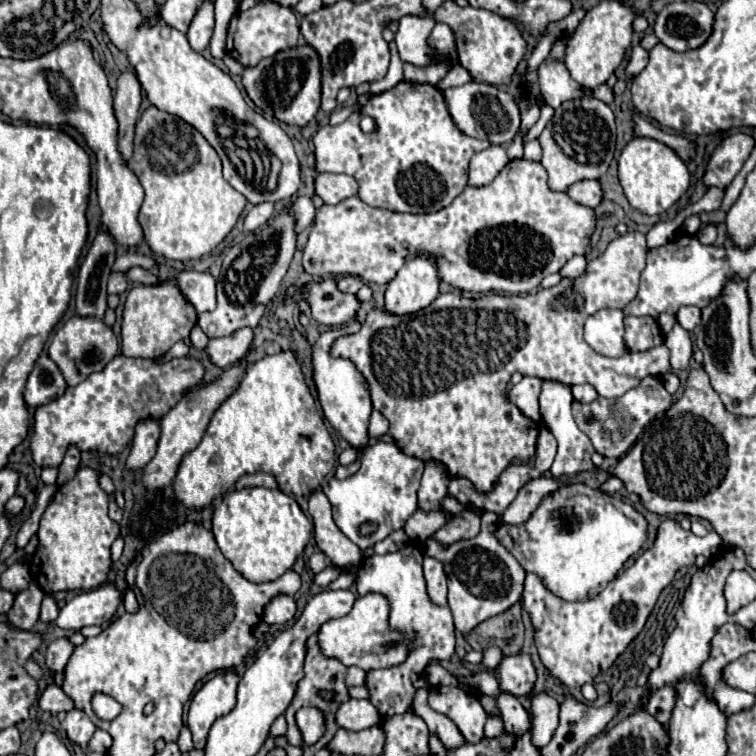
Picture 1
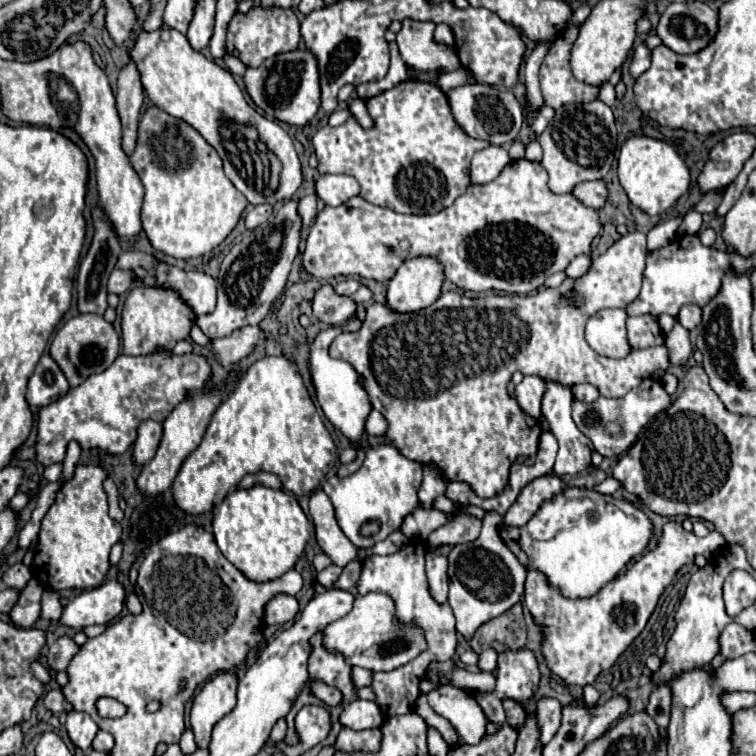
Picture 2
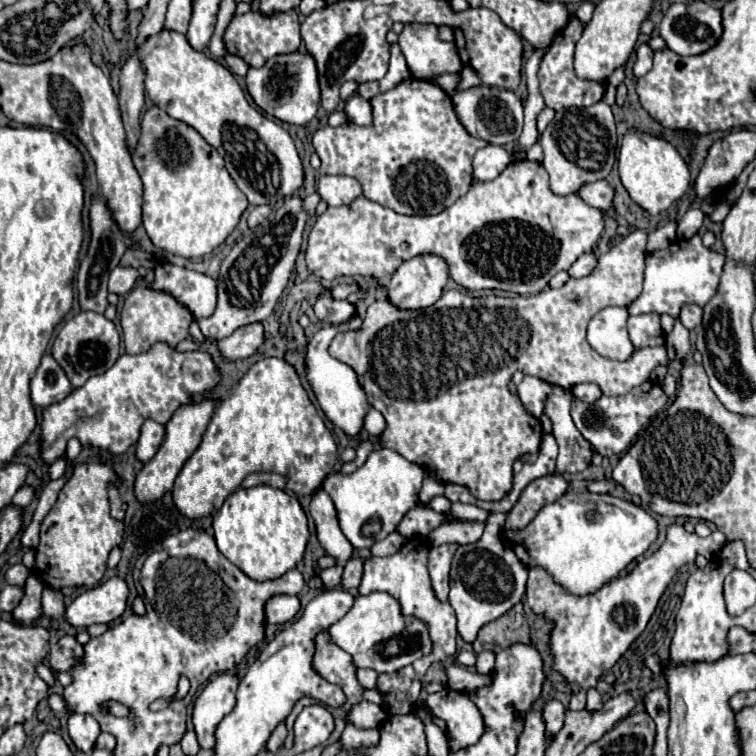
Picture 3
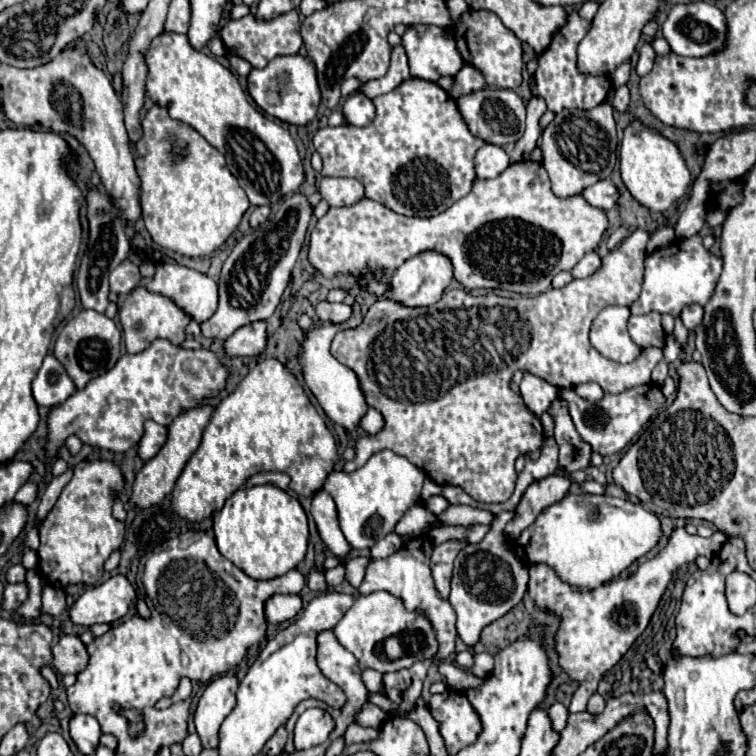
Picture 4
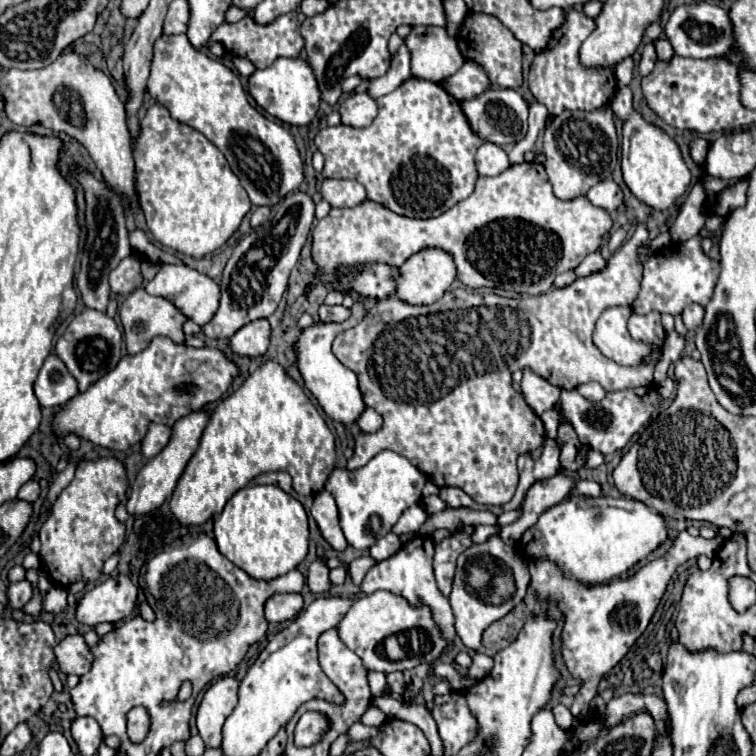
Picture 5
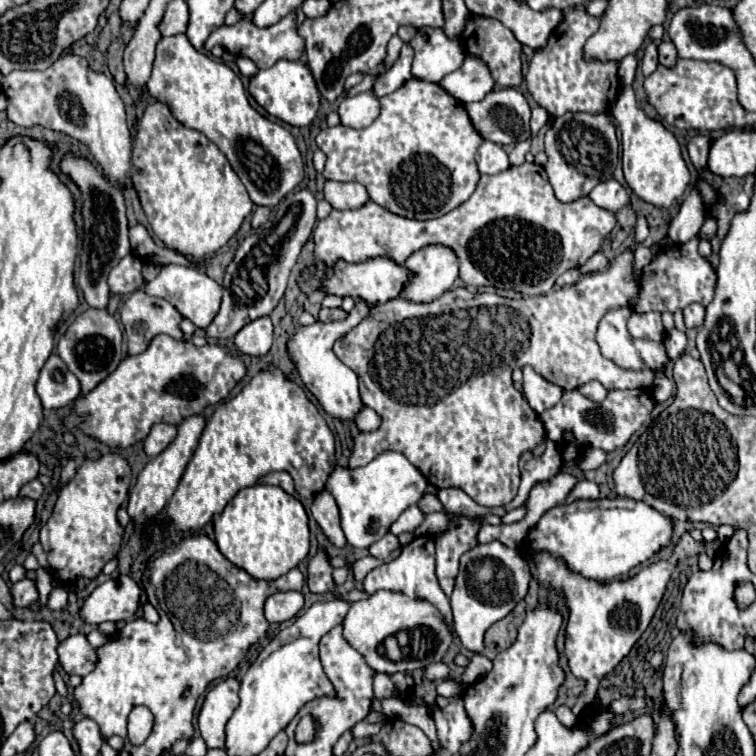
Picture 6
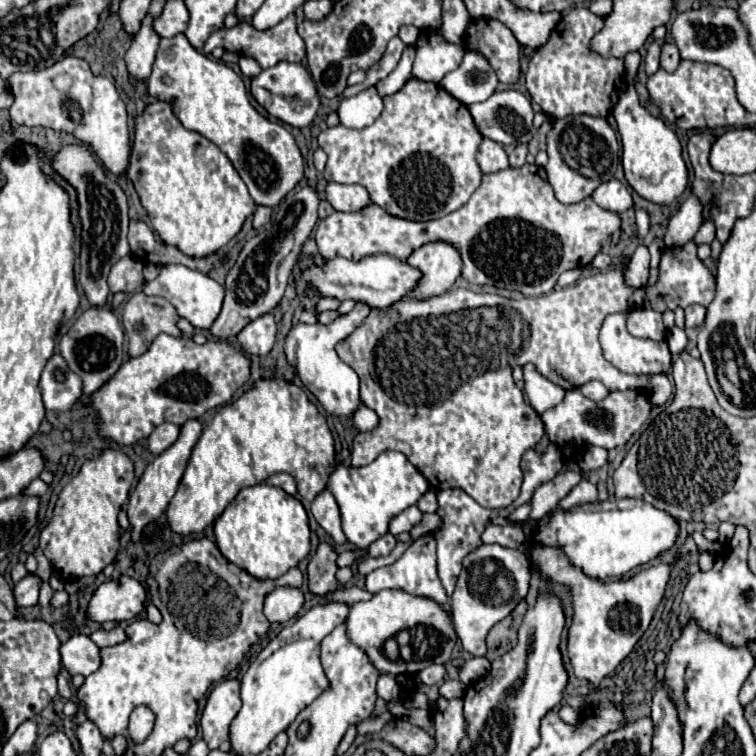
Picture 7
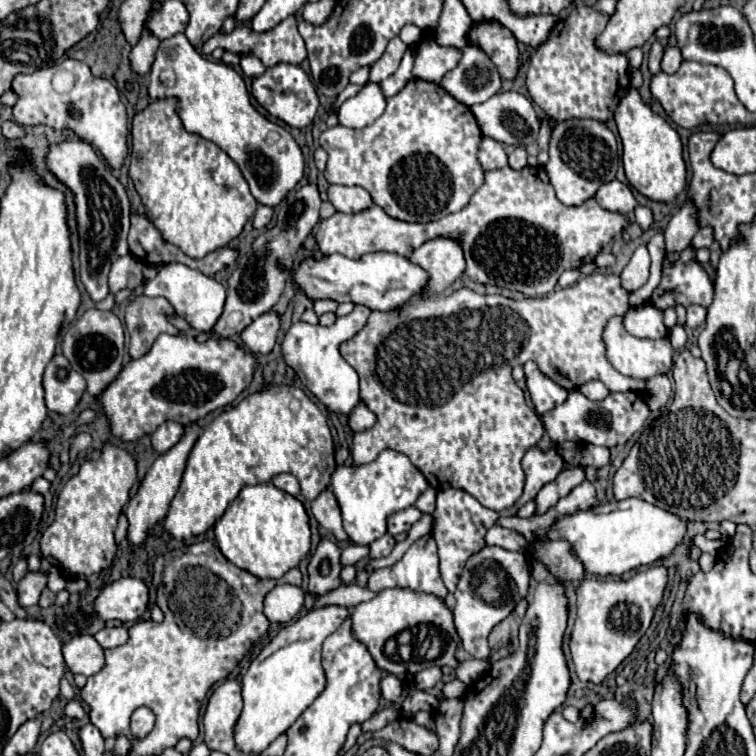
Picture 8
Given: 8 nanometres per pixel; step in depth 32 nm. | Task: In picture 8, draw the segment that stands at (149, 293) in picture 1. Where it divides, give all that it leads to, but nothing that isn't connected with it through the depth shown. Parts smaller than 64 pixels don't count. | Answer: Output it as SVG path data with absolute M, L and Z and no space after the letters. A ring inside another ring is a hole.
M144 294L134 296L134 300L126 306L126 330L130 334L128 352L132 358L144 356L158 334L180 334L178 328L168 320L174 314L172 304L164 298L148 298Z

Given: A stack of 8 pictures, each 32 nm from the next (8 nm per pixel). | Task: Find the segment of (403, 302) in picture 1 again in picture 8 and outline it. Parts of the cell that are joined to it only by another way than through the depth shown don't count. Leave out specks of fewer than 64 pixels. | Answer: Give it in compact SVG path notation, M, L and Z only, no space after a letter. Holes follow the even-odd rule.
M436 238L424 242L412 252L410 260L428 272L428 288L424 288L424 296L442 294L448 290L454 280L462 276L466 264L460 244L452 238Z

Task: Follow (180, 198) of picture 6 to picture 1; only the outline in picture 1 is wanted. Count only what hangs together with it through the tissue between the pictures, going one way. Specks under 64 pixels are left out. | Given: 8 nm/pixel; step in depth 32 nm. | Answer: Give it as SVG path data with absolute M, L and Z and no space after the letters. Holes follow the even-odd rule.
M148 106L134 130L134 154L128 162L144 188L138 222L150 250L170 260L198 260L210 254L234 228L246 198L222 178L216 150L188 122Z

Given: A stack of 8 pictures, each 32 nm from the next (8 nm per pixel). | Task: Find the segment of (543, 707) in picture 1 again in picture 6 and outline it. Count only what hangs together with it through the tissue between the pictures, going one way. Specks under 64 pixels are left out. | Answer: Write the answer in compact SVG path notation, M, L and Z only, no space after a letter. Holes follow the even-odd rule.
M558 706L554 712L556 712L556 718L560 720L560 724L564 724L566 728L574 728L576 726L576 716L572 714L572 710L568 706Z

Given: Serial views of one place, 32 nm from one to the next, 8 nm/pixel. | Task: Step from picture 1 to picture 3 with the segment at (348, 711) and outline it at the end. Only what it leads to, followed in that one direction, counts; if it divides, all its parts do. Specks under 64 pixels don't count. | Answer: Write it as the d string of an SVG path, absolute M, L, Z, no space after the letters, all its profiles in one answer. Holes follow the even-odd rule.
M366 700L356 704L356 708L348 712L348 724L356 728L380 728L384 720L386 720L386 712L382 710L382 706L366 702Z

